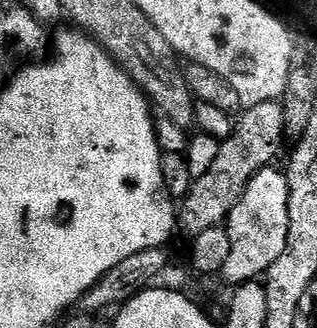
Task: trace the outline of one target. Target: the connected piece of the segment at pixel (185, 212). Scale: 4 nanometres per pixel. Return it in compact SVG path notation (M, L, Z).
M280 100L258 103L244 110L236 118L233 134L221 141L215 163L208 168L206 174L194 180L189 193L180 202L180 232L185 232L186 238L192 239L203 235L203 231L210 227L225 225L232 209L243 199L251 179L254 179L257 172L274 164L273 160L281 153L281 144L286 141L284 107Z

